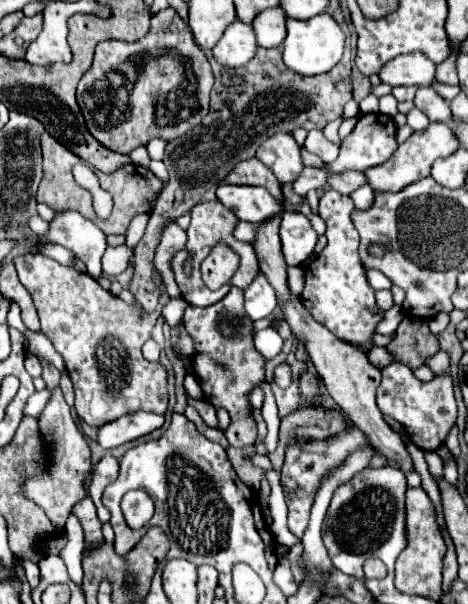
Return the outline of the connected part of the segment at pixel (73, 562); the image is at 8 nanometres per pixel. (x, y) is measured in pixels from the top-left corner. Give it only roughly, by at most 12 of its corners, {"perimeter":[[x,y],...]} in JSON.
{"perimeter":[[68,516],[68,544],[60,552],[70,578],[82,582],[84,530]]}

